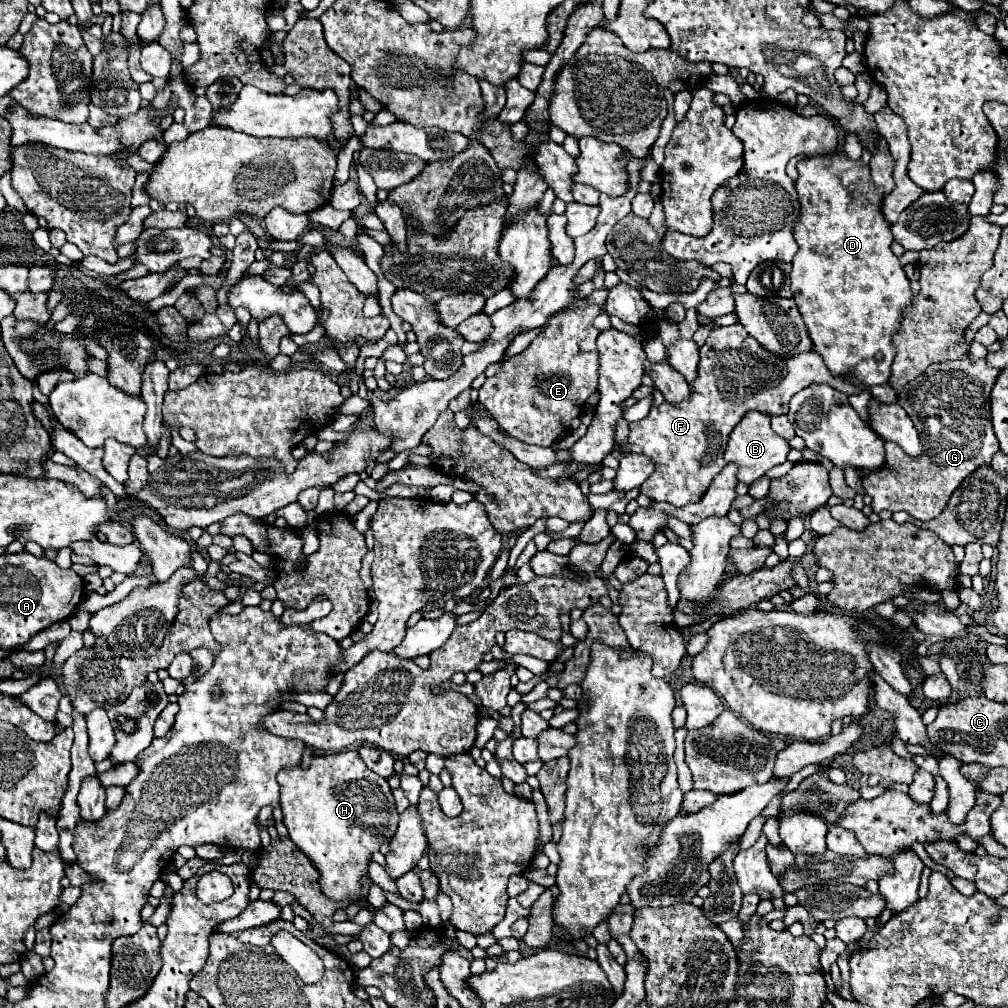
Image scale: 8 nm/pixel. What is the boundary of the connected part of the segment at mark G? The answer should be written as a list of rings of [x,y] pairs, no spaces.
[[[968,358],[954,360],[954,362],[942,362],[942,364],[932,364],[924,374],[914,378],[898,394],[898,404],[908,412],[916,430],[920,430],[920,438],[924,442],[924,458],[914,460],[914,458],[908,458],[896,446],[886,448],[886,464],[880,468],[880,472],[872,472],[870,476],[862,480],[862,488],[866,490],[868,496],[872,496],[874,512],[904,510],[922,522],[934,520],[944,510],[956,486],[966,476],[970,476],[974,470],[992,462],[994,454],[998,452],[998,440],[990,424],[990,390],[998,374],[1000,372],[996,368],[988,368],[984,360],[980,360],[978,364],[972,364]]]

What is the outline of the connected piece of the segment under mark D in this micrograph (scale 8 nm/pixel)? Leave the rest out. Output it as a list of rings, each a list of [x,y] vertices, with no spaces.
[[[844,154],[832,158],[806,158],[798,162],[800,178],[796,190],[800,198],[800,220],[794,230],[798,252],[792,260],[792,298],[808,326],[814,350],[824,358],[830,374],[846,382],[870,390],[872,384],[886,384],[892,374],[896,346],[892,336],[902,328],[904,310],[912,306],[912,292],[908,278],[892,254],[890,224],[880,214],[882,194],[876,190],[868,166],[862,160],[850,160]]]

